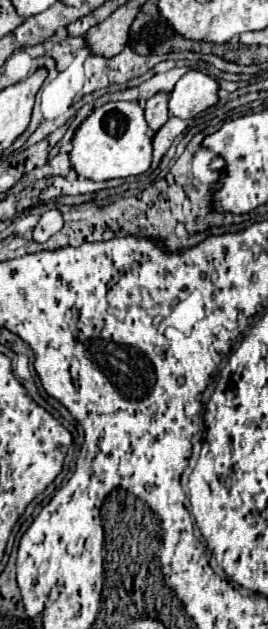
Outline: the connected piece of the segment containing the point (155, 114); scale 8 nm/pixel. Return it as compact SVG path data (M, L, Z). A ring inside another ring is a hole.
M156 93L146 101L146 121L152 131L158 131L168 121L168 93Z

